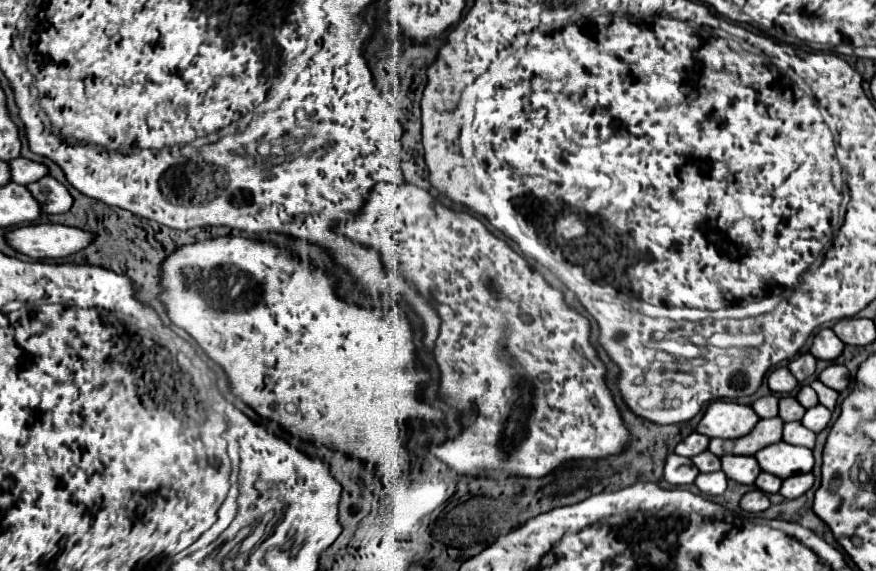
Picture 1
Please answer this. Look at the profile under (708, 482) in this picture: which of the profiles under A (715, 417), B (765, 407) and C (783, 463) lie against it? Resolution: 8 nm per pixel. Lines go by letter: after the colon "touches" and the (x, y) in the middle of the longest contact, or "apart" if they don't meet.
A: apart
B: apart
C: apart

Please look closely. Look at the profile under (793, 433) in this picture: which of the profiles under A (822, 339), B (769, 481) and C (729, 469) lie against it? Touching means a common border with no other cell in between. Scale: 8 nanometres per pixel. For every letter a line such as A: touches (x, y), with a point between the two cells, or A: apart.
A: apart
B: apart
C: apart

